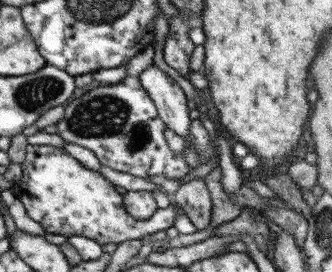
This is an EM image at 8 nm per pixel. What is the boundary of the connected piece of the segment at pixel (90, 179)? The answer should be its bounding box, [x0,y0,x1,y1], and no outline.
[17,144,176,246]

